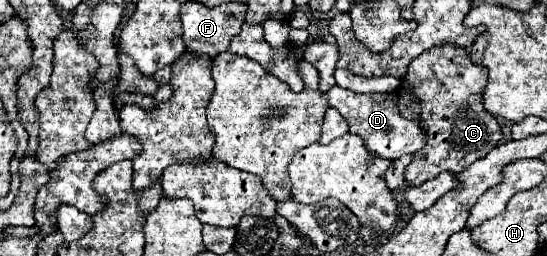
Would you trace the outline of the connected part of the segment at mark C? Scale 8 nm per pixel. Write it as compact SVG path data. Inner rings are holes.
M444 43L424 51L410 63L402 85L404 83L422 103L420 115L430 137L428 143L414 153L412 163L406 167L406 181L410 185L430 181L442 171L460 173L500 143L500 125L496 117L484 109L482 101L482 93L488 83L488 69L474 65L468 49Z

